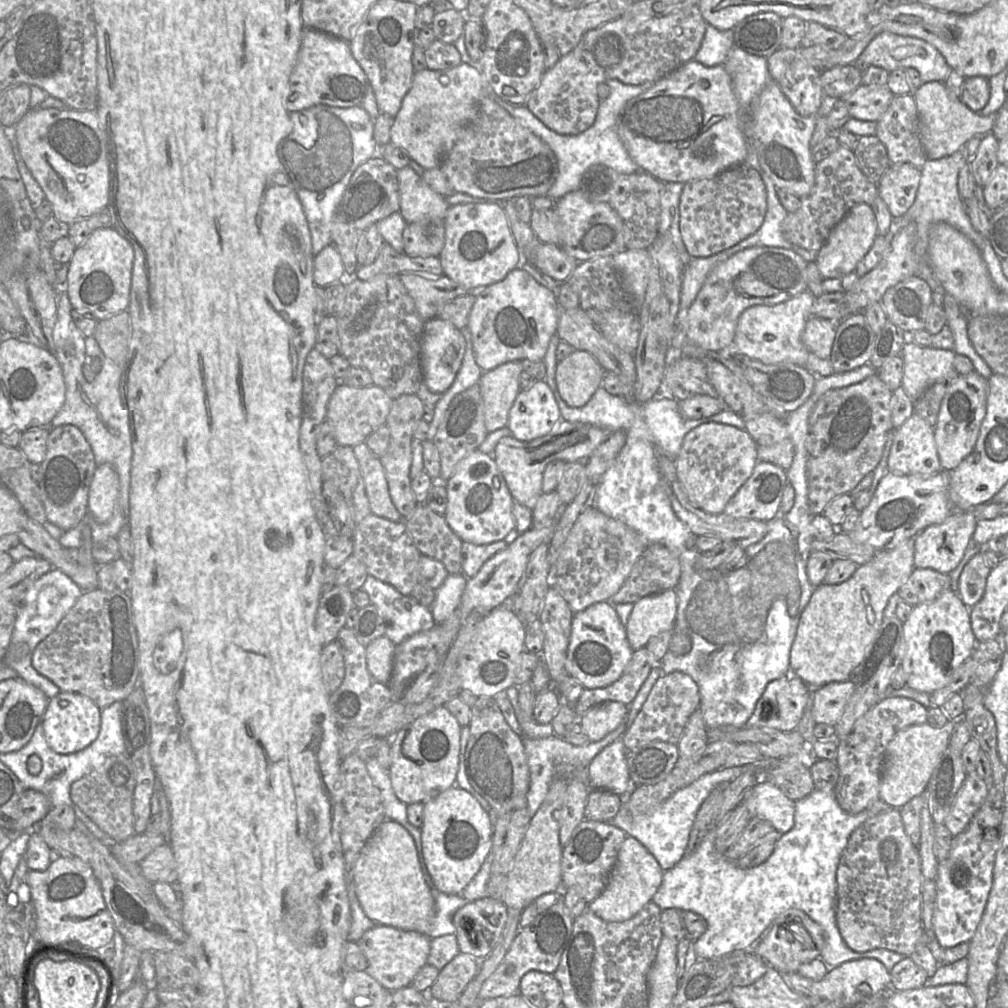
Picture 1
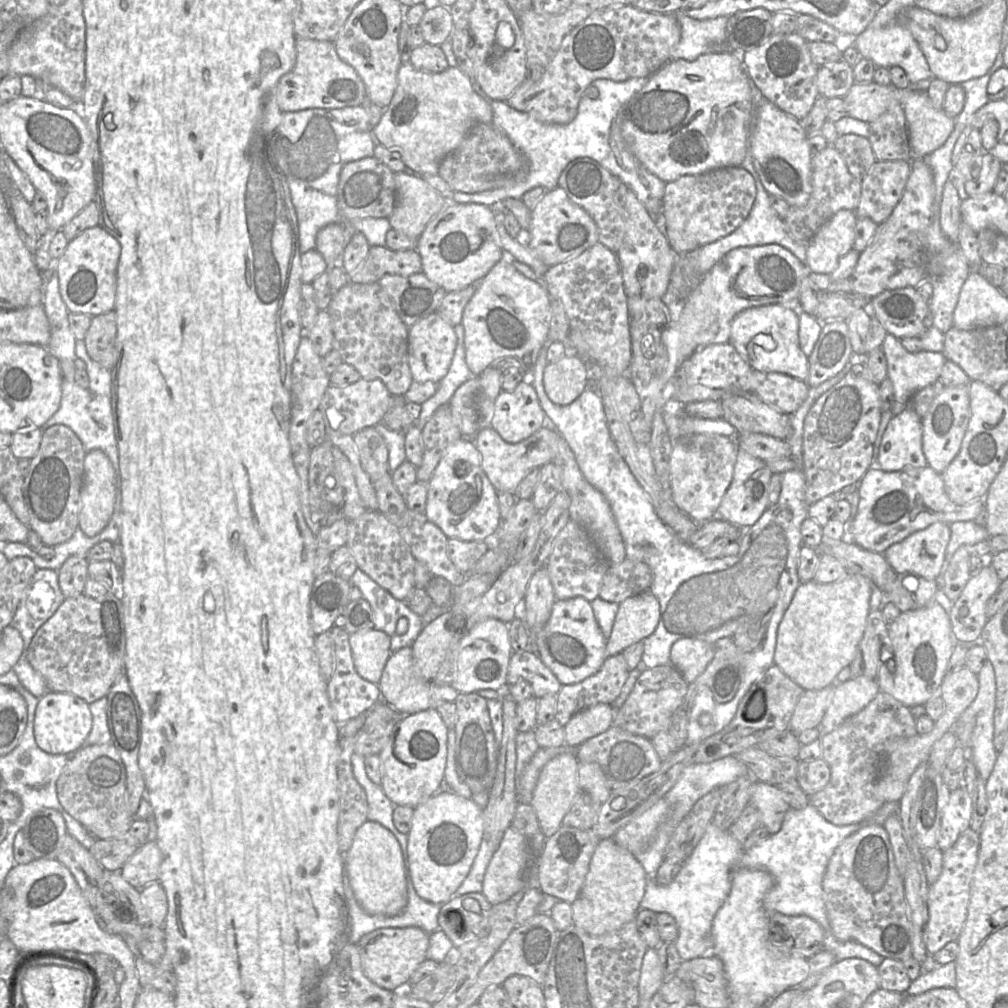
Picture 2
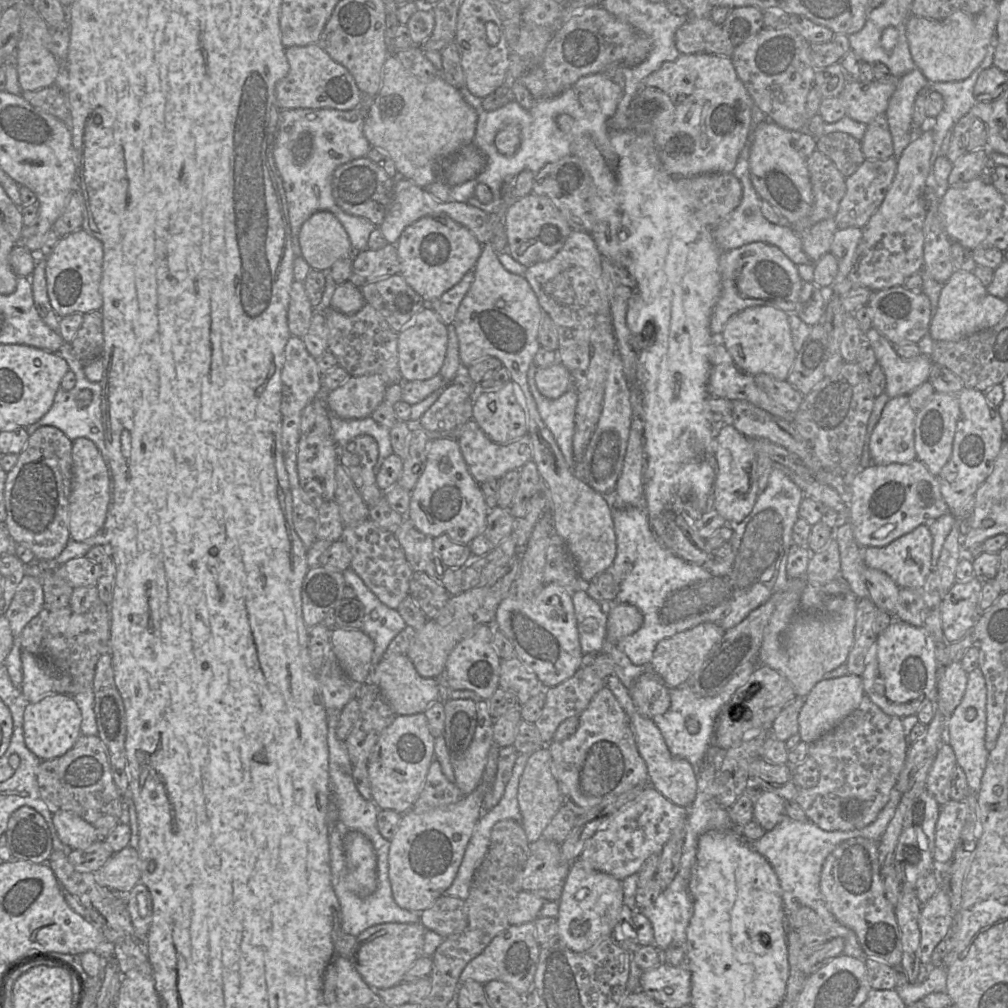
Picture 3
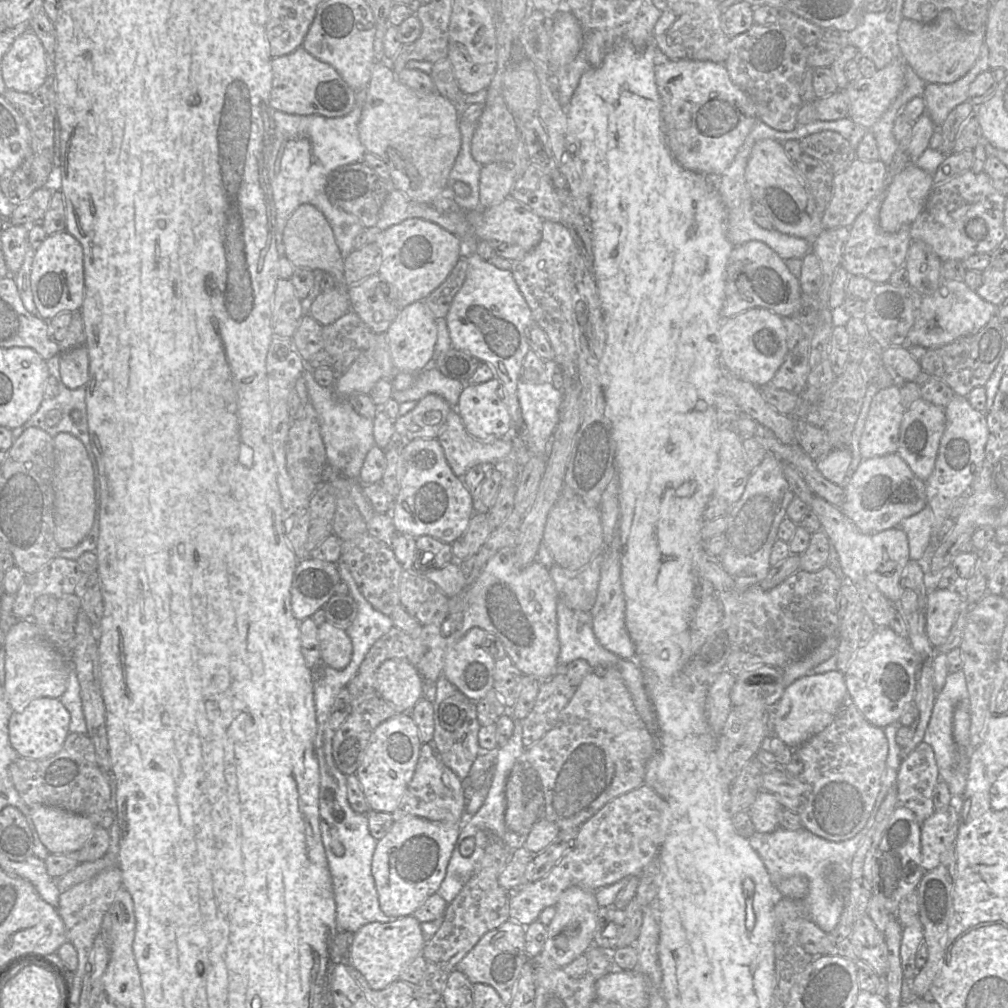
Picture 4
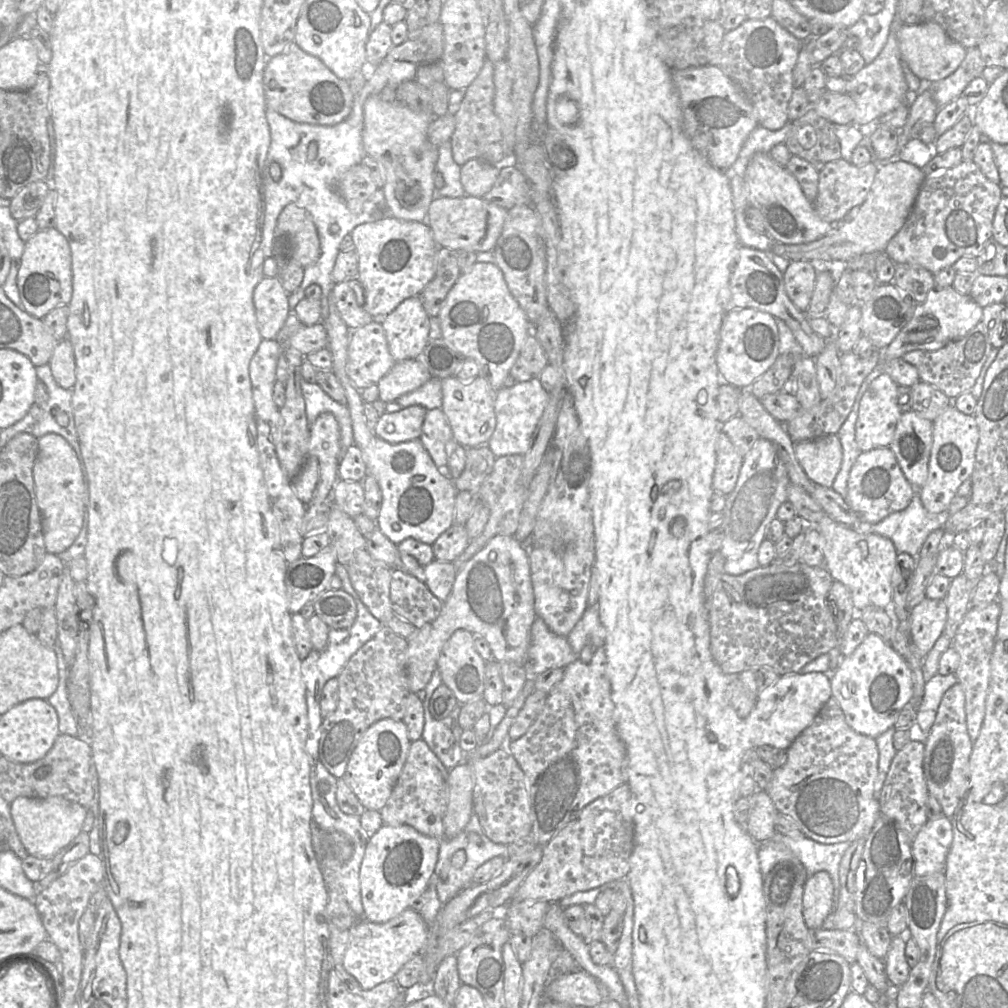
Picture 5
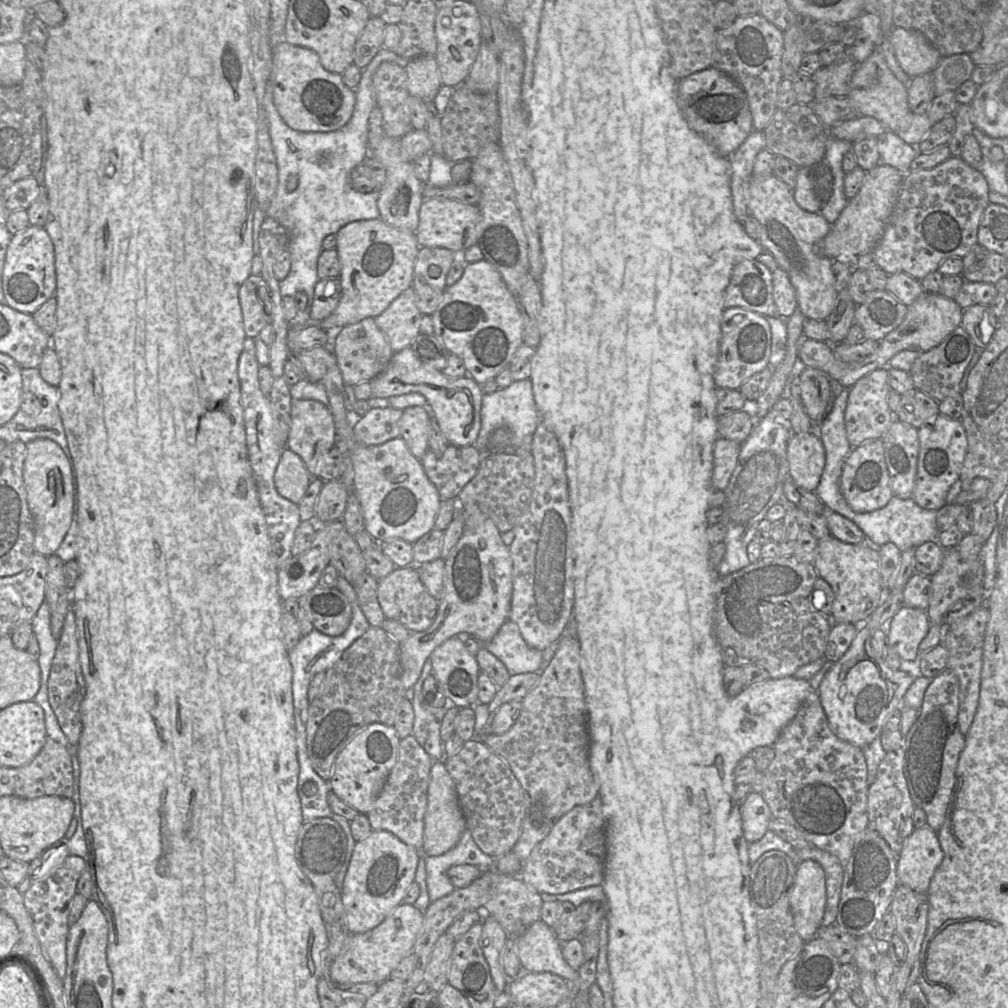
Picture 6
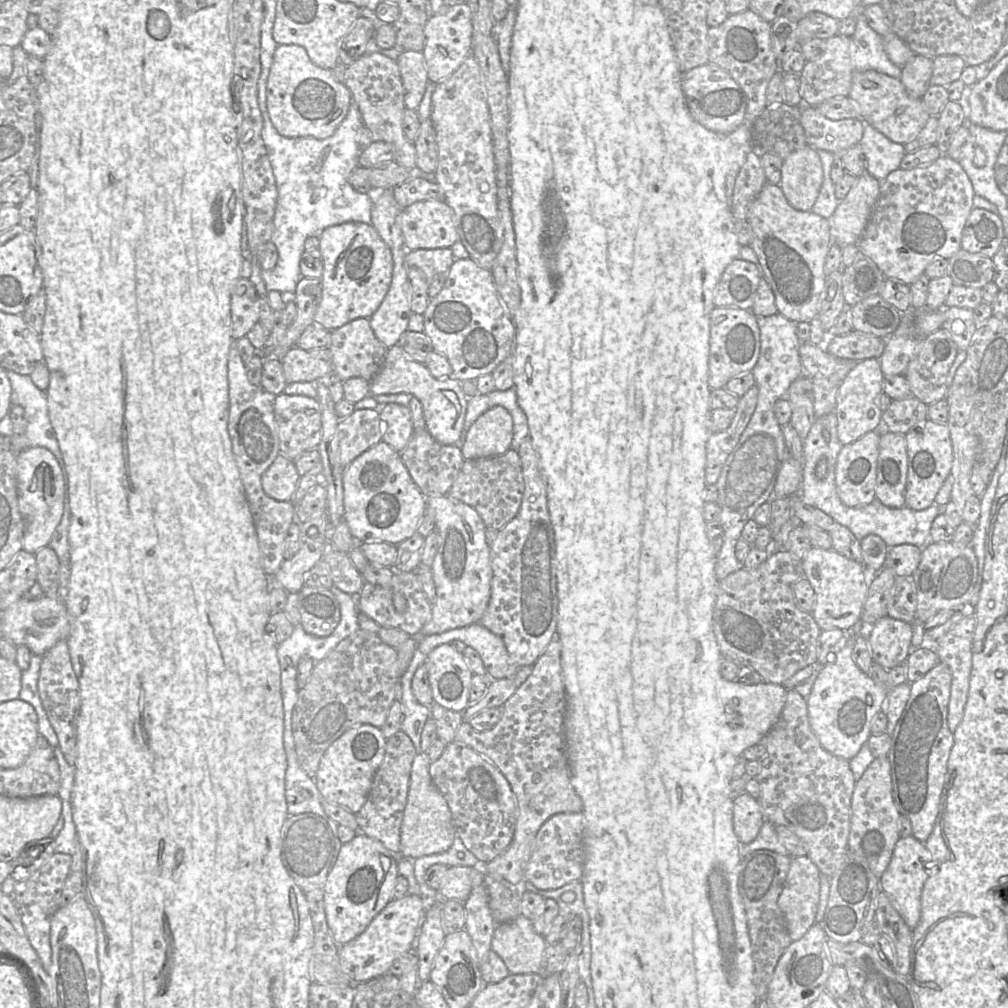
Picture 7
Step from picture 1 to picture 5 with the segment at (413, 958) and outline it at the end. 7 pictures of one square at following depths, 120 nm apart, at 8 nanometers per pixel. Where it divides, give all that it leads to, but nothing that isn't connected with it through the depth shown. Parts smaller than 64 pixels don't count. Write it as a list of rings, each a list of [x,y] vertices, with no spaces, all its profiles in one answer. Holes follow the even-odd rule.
[[[406,909],[385,923],[359,920],[350,933],[343,967],[364,990],[392,980],[401,967],[421,953],[428,936],[428,925],[418,912]]]

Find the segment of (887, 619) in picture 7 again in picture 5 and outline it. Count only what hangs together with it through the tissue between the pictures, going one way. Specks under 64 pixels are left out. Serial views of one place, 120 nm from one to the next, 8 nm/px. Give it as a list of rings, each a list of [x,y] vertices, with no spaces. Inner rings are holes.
[[[924,598],[911,611],[908,621],[910,642],[917,649],[919,656],[932,649],[937,639],[943,634],[947,620],[947,607],[943,599]]]

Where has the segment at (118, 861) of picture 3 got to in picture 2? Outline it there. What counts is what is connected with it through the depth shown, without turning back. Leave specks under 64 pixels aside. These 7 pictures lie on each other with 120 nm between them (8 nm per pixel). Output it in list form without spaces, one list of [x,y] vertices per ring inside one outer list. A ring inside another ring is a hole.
[[[154,841],[140,844],[136,852],[119,871],[132,886],[141,889],[158,882],[162,853]]]

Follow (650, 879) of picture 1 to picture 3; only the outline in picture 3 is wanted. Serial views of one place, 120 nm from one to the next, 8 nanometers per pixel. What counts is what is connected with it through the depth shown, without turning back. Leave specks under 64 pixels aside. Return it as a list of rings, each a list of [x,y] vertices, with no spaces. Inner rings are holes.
[[[575,860],[570,867],[558,903],[558,940],[575,952],[584,952],[608,939],[619,928],[619,915],[624,906],[622,880],[594,870]]]

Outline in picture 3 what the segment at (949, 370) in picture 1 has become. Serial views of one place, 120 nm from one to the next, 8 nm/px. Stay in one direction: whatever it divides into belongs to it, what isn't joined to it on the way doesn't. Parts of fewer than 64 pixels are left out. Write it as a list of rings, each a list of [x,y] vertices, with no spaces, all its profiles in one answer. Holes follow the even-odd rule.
[[[876,328],[864,333],[871,343],[878,364],[886,375],[886,393],[890,398],[909,395],[913,390],[929,379],[933,361],[930,356],[919,355],[905,359],[898,355],[893,344]]]

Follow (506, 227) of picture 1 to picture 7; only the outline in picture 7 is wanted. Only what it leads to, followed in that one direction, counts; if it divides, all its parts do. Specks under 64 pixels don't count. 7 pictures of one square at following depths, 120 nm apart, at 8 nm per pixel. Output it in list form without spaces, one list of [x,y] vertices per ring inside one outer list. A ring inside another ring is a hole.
[[[347,222],[326,228],[319,236],[323,259],[322,296],[314,325],[334,331],[358,318],[370,318],[384,300],[392,280],[393,259],[371,224]]]

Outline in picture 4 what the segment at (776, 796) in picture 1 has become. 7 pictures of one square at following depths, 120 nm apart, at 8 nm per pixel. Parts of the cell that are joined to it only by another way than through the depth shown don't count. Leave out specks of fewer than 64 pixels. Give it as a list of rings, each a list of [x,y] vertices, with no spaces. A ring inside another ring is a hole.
[[[761,791],[749,810],[756,833],[768,834],[779,827],[782,806],[776,797],[767,791]]]

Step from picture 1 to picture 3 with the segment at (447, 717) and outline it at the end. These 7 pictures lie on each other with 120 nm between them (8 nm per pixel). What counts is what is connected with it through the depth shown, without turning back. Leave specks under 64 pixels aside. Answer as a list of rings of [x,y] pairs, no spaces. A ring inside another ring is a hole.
[[[424,713],[397,716],[381,733],[367,760],[368,777],[371,787],[371,800],[380,810],[392,810],[401,815],[409,812],[423,788],[431,762],[434,760],[435,738],[430,734]]]

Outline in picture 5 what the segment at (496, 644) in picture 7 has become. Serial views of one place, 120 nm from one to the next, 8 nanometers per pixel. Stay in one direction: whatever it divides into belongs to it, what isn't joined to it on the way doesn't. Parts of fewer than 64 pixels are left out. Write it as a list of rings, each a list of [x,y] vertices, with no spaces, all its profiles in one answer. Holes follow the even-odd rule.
[[[541,618],[531,628],[531,642],[527,659],[522,665],[529,677],[550,669],[564,668],[579,659],[570,646],[567,636],[553,633]]]

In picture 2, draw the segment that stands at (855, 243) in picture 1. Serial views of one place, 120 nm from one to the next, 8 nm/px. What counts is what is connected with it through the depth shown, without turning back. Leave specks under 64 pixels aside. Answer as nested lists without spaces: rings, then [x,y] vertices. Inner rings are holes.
[[[839,210],[807,244],[807,269],[830,275],[839,259],[853,249],[858,216],[853,210]]]

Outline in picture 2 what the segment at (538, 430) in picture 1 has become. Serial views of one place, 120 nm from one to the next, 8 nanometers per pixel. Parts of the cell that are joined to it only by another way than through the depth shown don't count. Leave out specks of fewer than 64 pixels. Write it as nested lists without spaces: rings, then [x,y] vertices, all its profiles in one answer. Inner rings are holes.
[[[528,380],[519,383],[514,390],[503,390],[496,398],[490,427],[504,441],[508,443],[521,442],[548,425],[546,414],[540,405],[536,390]]]

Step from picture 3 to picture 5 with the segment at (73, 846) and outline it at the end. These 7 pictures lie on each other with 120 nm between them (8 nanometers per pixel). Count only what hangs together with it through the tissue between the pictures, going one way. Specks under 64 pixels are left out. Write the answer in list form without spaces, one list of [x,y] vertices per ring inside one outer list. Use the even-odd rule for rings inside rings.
[[[19,797],[10,803],[12,822],[28,855],[51,858],[82,832],[87,808],[63,797],[33,799]]]

